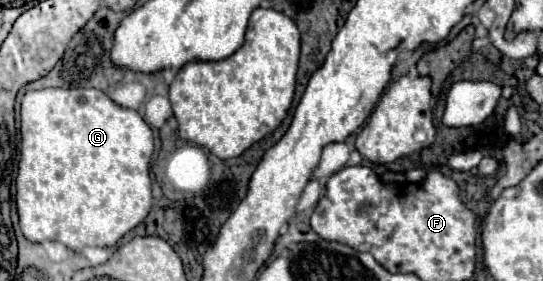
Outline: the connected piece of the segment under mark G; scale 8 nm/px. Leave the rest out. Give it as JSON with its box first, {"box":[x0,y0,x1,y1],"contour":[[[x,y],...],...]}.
{"box":[16,88,154,252],"contour":[[[96,88],[30,90],[22,98],[20,138],[22,158],[16,178],[16,206],[26,240],[36,244],[52,240],[74,252],[88,246],[110,248],[148,216],[152,208],[148,166],[154,138],[136,110],[116,106]]]}

